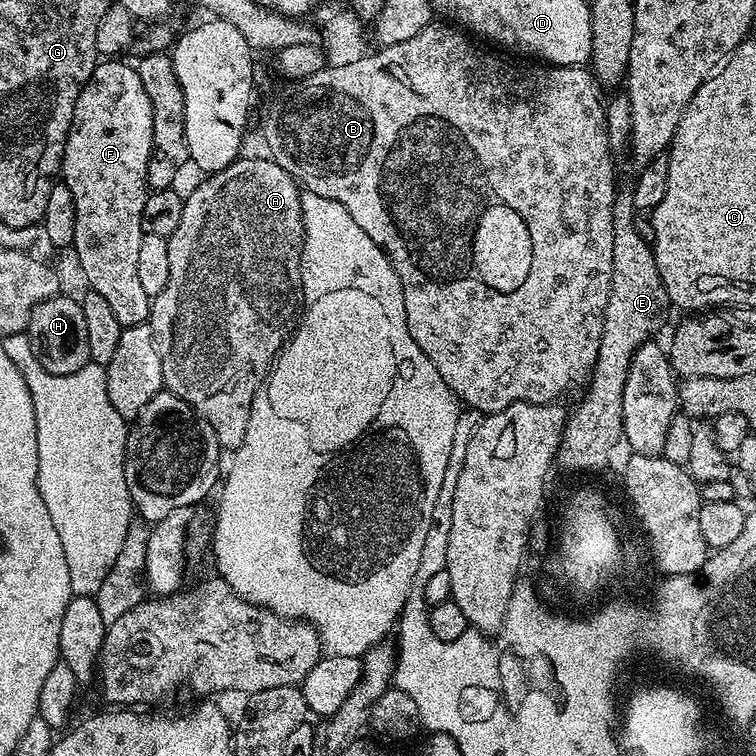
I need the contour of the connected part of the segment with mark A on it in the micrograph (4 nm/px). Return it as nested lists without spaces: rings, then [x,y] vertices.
[[[237,158],[230,166],[221,172],[213,172],[203,177],[204,181],[184,196],[182,218],[178,222],[178,230],[168,237],[170,250],[170,279],[166,282],[166,290],[162,294],[151,297],[150,325],[153,330],[153,340],[158,350],[159,361],[162,364],[163,387],[173,392],[182,402],[186,402],[214,430],[214,438],[218,438],[221,449],[234,450],[242,446],[242,438],[246,438],[246,426],[250,422],[250,410],[256,397],[256,391],[268,378],[268,370],[276,363],[280,349],[288,343],[298,313],[302,308],[302,289],[300,287],[300,263],[304,249],[304,219],[302,218],[302,189],[295,178],[282,166],[278,166],[270,158],[264,160],[244,160]]]

